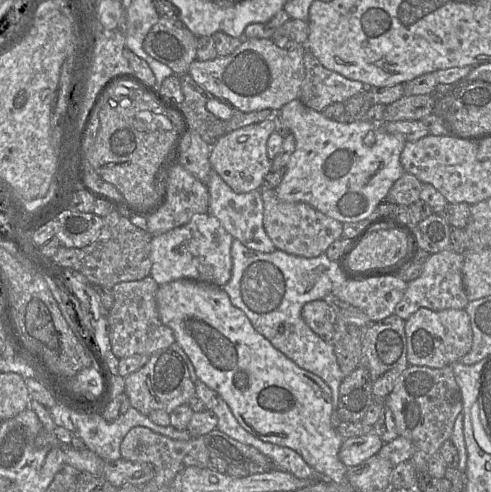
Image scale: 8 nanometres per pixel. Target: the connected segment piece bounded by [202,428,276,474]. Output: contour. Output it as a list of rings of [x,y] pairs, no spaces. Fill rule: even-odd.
[[[217,428],[202,436],[211,457],[224,459],[249,474],[265,473],[275,468],[273,461],[256,448],[241,443]]]

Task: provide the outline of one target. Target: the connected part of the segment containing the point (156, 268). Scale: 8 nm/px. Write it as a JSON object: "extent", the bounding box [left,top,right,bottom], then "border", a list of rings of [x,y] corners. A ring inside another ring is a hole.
{"extent":[150,214,233,287],"border":[[[196,214],[187,224],[152,237],[150,276],[159,286],[187,279],[223,287],[231,278],[233,239],[212,214]]]}

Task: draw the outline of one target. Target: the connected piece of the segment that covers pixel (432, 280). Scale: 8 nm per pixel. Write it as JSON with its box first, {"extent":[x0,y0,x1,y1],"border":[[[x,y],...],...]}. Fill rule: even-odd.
{"extent":[394,250,469,320],"border":[[[453,250],[430,254],[422,265],[421,275],[407,283],[407,289],[400,302],[396,305],[394,315],[407,320],[420,308],[427,308],[432,311],[465,309],[469,300],[463,286],[463,264],[464,254],[458,254]]]}

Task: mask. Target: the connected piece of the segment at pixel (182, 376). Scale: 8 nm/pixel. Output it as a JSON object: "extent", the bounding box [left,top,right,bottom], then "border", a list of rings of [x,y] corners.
{"extent":[125,348,195,416],"border":[[[168,348],[152,354],[140,370],[125,378],[125,393],[130,405],[146,416],[155,410],[163,410],[170,414],[178,406],[189,404],[190,398],[195,395],[195,385],[184,360]]]}

